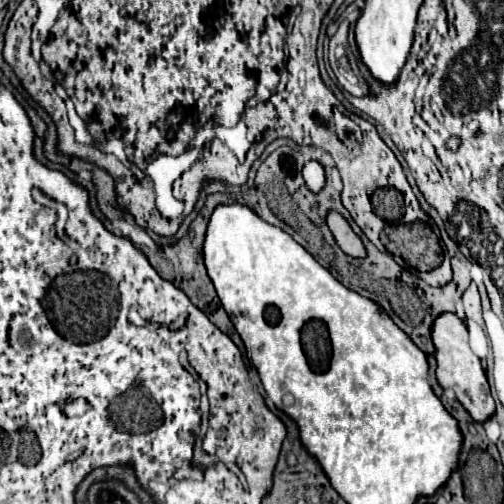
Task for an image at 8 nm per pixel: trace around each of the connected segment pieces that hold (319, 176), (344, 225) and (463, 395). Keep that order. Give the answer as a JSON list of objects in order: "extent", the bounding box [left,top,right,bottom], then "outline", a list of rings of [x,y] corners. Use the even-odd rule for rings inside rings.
[{"extent":[302,160,326,192],"outline":[[[312,160],[310,164],[306,164],[306,168],[302,170],[302,174],[304,174],[306,186],[308,186],[310,192],[320,192],[320,190],[324,188],[326,178],[324,178],[324,168],[322,168],[322,164],[318,164],[318,162]]]},{"extent":[328,212,366,258],"outline":[[[330,212],[328,216],[328,228],[332,230],[338,246],[352,258],[366,258],[366,246],[362,244],[360,236],[354,234],[354,230],[350,228],[350,224],[338,214],[338,212]]]},{"extent":[432,314,496,424],"outline":[[[442,314],[434,322],[432,340],[434,340],[434,346],[436,346],[436,360],[438,360],[436,378],[438,378],[440,386],[444,390],[452,390],[456,394],[458,402],[470,412],[470,416],[476,422],[480,422],[480,424],[486,422],[496,412],[496,404],[494,404],[494,398],[490,394],[490,384],[488,384],[486,372],[482,368],[482,362],[470,350],[466,324],[456,314]]]}]

